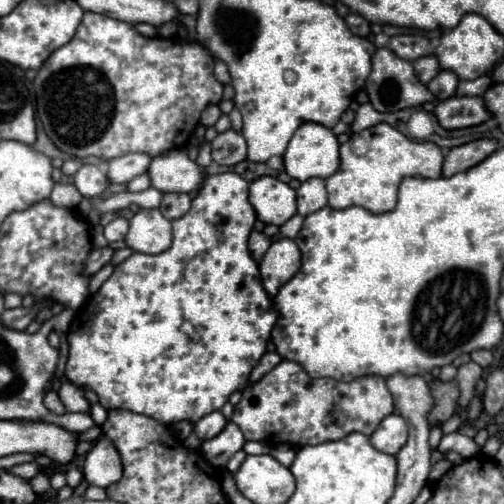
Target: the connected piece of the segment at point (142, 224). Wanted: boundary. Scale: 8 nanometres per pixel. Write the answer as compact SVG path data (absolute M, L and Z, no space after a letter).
M158 208L138 210L130 218L126 246L142 254L160 254L172 244L172 222Z

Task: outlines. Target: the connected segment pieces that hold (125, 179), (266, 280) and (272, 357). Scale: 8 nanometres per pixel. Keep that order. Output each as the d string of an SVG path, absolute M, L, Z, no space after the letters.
M126 154L120 158L114 158L108 162L106 178L112 184L128 184L138 174L144 174L148 170L150 156L146 154Z
M280 238L270 244L260 262L260 276L266 292L276 296L280 286L286 284L301 267L302 254L294 240Z
M268 352L268 354L264 354L262 356L262 360L256 364L256 368L252 370L252 374L250 374L250 382L256 382L256 380L260 380L266 372L270 372L274 366L278 366L282 362L282 356L278 354L278 352Z

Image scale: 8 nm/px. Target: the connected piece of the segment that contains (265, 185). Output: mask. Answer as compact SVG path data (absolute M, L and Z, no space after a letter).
M260 176L250 184L250 204L264 224L282 226L296 214L296 190L274 176Z

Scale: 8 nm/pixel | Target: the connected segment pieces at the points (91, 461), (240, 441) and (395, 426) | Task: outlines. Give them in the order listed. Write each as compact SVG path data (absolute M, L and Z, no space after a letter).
M106 436L98 438L84 460L84 478L88 484L108 488L122 478L120 456Z
M226 424L226 428L210 438L210 440L204 440L202 446L200 446L200 452L202 456L206 456L206 460L210 464L214 464L216 468L226 468L228 460L238 452L242 450L242 446L246 444L240 428L236 424Z
M388 414L372 432L370 442L380 452L394 456L402 448L402 444L406 444L406 436L408 436L406 420L398 414Z

